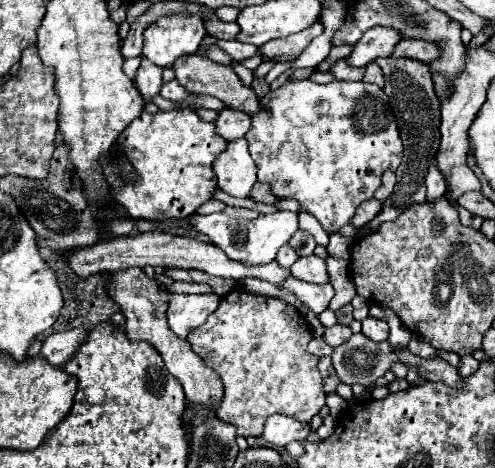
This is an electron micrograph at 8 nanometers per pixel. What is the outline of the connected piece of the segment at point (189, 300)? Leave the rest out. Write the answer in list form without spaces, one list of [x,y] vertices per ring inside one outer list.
[[[214,293],[169,294],[167,310],[168,324],[173,332],[187,339],[189,332],[205,322],[210,313],[219,305],[219,297]]]

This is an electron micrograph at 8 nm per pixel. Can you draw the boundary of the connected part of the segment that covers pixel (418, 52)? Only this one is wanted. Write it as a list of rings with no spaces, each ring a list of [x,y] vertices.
[[[401,40],[391,58],[411,58],[411,60],[419,60],[429,64],[431,60],[435,60],[441,54],[441,48],[437,48],[437,44],[433,42],[425,42],[425,40]]]

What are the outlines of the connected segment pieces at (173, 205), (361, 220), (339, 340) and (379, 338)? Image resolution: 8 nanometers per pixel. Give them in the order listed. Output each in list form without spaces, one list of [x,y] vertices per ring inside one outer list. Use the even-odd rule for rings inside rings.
[[[179,108],[171,112],[159,110],[155,114],[141,112],[141,116],[123,130],[119,142],[111,148],[115,160],[117,154],[125,154],[141,182],[123,184],[119,170],[113,170],[111,164],[103,162],[103,158],[101,166],[111,198],[121,204],[133,220],[183,220],[211,198],[211,192],[217,186],[211,164],[225,146],[227,142],[217,136],[215,126],[203,122],[195,110]]]
[[[367,200],[367,202],[363,202],[359,208],[357,208],[357,214],[353,216],[353,220],[351,220],[351,224],[353,226],[357,226],[357,228],[361,228],[361,226],[365,226],[365,224],[369,224],[379,212],[381,212],[381,208],[383,208],[383,204],[379,202],[379,200]]]
[[[335,324],[335,326],[331,326],[331,328],[325,328],[325,342],[329,344],[329,346],[333,346],[333,348],[337,348],[337,346],[341,346],[345,340],[349,340],[351,338],[351,328],[349,326],[343,326],[343,324]]]
[[[367,316],[361,324],[363,324],[363,330],[361,330],[361,332],[363,332],[367,338],[371,338],[373,342],[383,342],[383,340],[389,338],[389,326],[387,326],[385,320]]]

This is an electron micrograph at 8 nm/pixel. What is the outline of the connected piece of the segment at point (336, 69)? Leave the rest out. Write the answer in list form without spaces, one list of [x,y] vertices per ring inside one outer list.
[[[339,60],[339,62],[331,68],[331,74],[333,74],[337,80],[361,80],[363,74],[365,74],[365,68],[353,68],[353,66],[349,66],[345,60]]]

